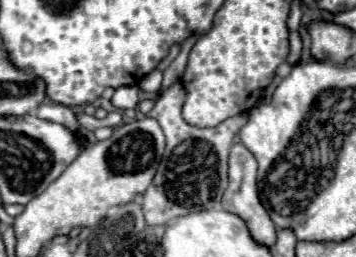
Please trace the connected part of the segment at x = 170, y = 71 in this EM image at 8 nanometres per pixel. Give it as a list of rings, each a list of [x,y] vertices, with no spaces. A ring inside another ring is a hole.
[[[191,36],[191,38],[187,38],[187,40],[181,44],[179,56],[177,56],[177,58],[171,62],[171,66],[163,72],[163,84],[161,84],[161,88],[159,88],[159,94],[163,94],[163,90],[165,90],[167,86],[173,86],[173,84],[179,84],[179,82],[181,82],[183,72],[185,72],[185,66],[187,66],[187,56],[189,56],[189,50],[193,48],[195,40],[197,40],[197,36]]]

